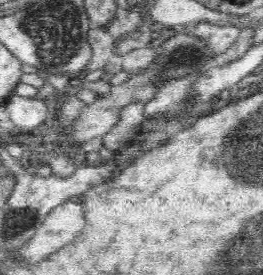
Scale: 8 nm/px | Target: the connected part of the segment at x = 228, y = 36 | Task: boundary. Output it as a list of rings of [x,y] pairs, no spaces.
[[[198,22],[193,36],[198,39],[206,40],[209,43],[209,51],[213,55],[225,53],[241,33],[242,27],[237,25],[215,25],[214,23]]]

